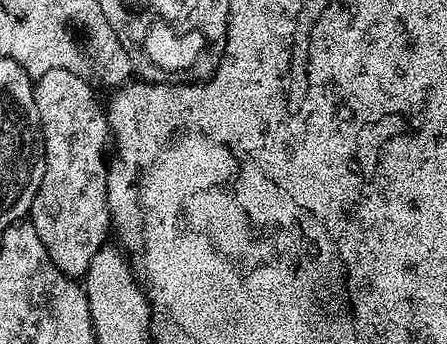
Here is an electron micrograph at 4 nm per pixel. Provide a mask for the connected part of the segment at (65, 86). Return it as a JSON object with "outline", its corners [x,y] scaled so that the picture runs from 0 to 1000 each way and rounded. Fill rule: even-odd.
{"outline":[[[119,198],[119,209],[101,209],[101,221],[76,230],[78,299],[83,302],[83,337],[87,340],[87,375],[92,381],[92,503],[83,517],[83,549],[78,558],[78,578],[69,596],[65,642],[74,651],[74,663],[83,663],[83,686],[92,686],[92,709],[101,709],[101,733],[110,733],[110,756],[119,756],[119,767],[128,767],[128,779],[136,779],[136,791],[145,791],[152,802],[170,814],[183,811],[188,799],[192,799],[199,767],[208,756],[208,744],[217,744],[221,724],[242,701],[244,672],[251,666],[248,619],[239,602],[244,369],[233,311],[226,305],[226,297],[221,308],[219,291],[213,288],[210,256],[204,253],[190,230],[192,224],[188,224],[186,215],[166,215],[145,198]]]}

